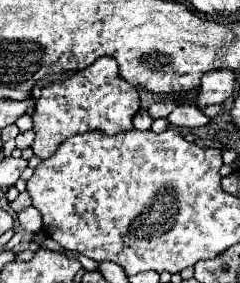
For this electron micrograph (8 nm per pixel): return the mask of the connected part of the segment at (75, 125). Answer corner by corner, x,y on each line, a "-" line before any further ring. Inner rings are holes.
99,58
89,68
75,72
71,78
61,82
51,82
41,88
41,98
35,104
33,112
33,152
35,156
49,158
63,144
63,140
89,132
103,130
107,134
117,134
133,128
133,116
139,112
139,94
137,88
127,84
119,76
117,62
113,58

